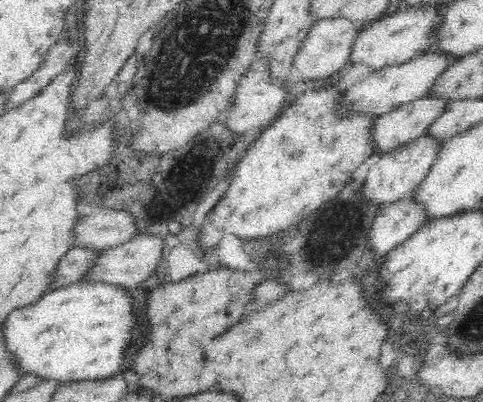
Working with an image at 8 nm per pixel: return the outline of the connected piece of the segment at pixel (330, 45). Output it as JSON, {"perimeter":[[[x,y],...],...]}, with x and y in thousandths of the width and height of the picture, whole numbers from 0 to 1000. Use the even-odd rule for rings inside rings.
{"perimeter":[[[712,45],[658,47],[640,67],[636,90],[625,100],[619,124],[607,142],[605,167],[634,204],[677,199],[687,192],[687,184],[696,192],[718,167],[727,114],[747,70],[749,65],[733,52]]]}

